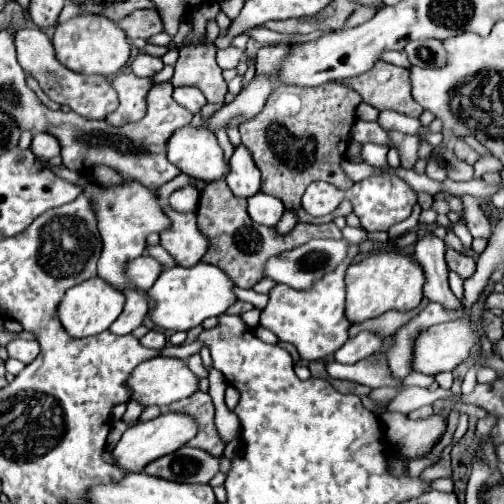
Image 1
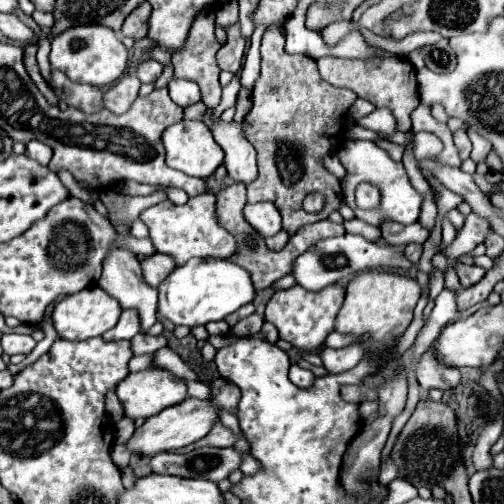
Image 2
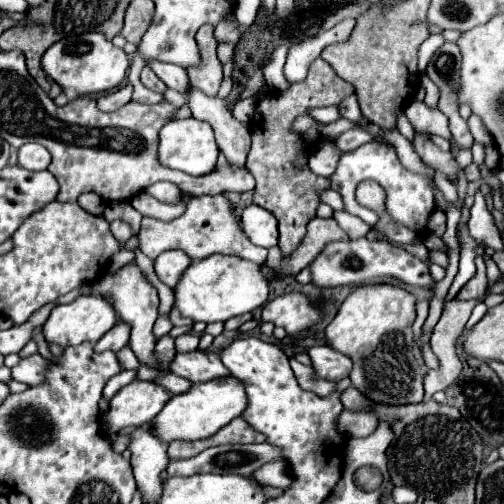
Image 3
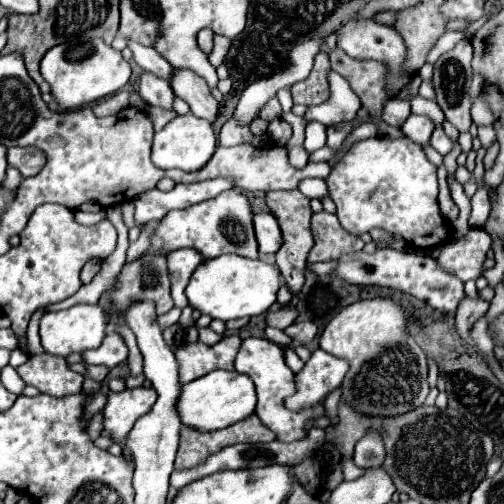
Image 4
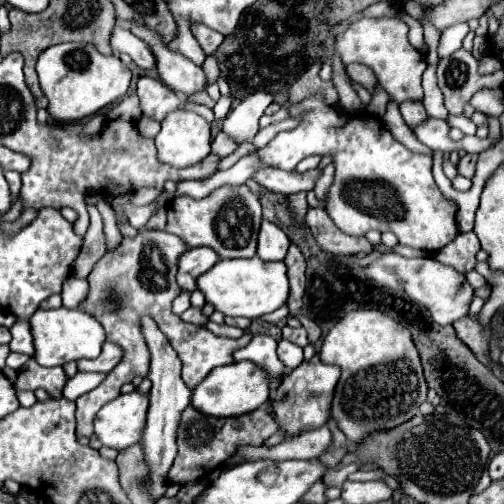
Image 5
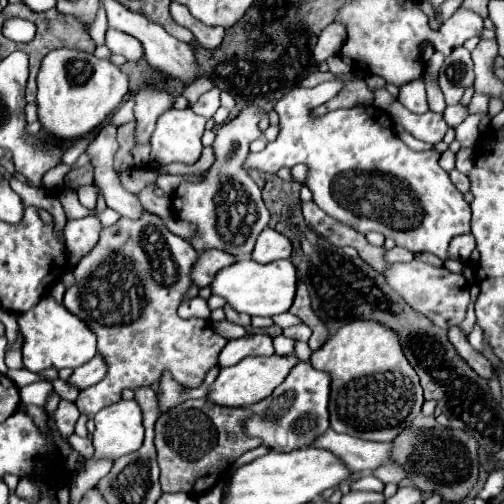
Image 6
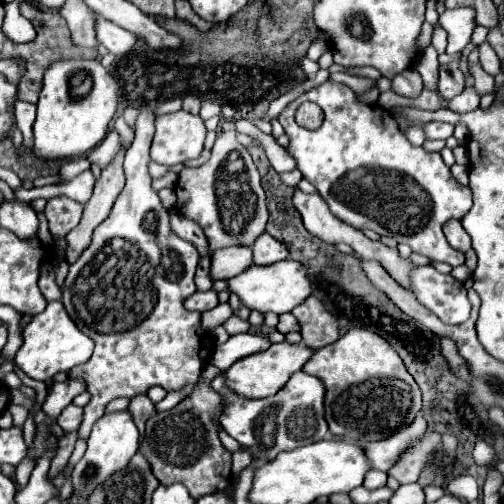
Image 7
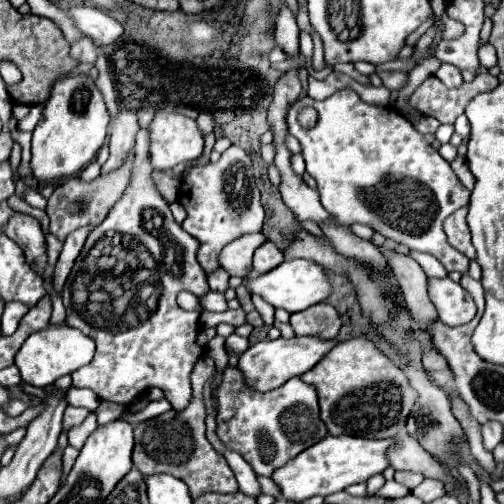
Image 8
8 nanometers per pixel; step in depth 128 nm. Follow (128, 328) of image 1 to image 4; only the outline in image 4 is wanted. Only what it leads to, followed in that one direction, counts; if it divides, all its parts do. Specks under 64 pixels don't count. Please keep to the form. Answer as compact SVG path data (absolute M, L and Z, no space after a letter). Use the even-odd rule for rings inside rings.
M108 332L106 338L102 340L100 348L96 350L88 350L82 354L84 362L88 364L104 364L108 368L114 368L116 364L124 362L128 356L128 348L124 344L124 338L116 332Z

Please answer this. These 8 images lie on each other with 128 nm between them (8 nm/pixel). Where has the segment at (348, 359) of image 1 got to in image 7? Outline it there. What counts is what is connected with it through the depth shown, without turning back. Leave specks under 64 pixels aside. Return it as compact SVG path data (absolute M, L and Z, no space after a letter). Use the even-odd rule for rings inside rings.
M298 370L290 376L284 388L280 388L274 396L268 398L248 400L228 392L220 424L232 438L236 438L242 446L248 446L252 450L250 454L258 458L258 464L264 464L268 460L274 460L278 452L314 444L330 436L328 424L324 420L324 394L326 388L320 378L308 376L302 370Z

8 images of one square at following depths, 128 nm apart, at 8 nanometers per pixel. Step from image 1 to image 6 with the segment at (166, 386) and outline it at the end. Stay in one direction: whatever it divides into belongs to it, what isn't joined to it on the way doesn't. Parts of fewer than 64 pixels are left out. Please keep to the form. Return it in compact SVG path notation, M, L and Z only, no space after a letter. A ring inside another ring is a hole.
M120 400L102 408L94 416L96 430L92 434L96 458L120 458L142 446L144 426L142 410L136 400Z

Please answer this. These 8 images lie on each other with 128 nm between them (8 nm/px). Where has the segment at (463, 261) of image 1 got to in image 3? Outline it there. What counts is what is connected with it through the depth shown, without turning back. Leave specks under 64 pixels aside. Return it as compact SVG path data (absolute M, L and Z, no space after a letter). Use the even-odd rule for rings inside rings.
M482 256L476 258L476 268L478 268L478 270L476 270L474 278L470 278L470 282L460 290L460 294L458 294L460 300L478 298L478 296L482 296L482 294L486 292L486 288L488 288L488 278L486 278L486 266L484 266L484 258L482 258Z

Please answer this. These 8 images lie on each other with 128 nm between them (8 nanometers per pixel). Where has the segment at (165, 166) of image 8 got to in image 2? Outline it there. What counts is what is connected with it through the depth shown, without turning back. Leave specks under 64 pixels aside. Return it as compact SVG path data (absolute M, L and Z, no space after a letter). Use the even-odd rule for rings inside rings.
M182 120L164 130L166 164L188 176L208 178L224 158L210 128L204 122Z

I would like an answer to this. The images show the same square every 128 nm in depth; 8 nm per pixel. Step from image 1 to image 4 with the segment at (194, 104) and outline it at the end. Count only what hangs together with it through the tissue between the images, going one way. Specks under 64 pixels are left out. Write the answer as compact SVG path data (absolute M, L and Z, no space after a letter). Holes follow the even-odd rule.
M128 40L128 46L130 50L134 52L134 62L146 70L146 72L152 72L156 74L158 78L164 78L164 80L172 80L172 74L174 74L174 66L168 64L168 60L164 60L154 48L146 48L138 42L132 42Z

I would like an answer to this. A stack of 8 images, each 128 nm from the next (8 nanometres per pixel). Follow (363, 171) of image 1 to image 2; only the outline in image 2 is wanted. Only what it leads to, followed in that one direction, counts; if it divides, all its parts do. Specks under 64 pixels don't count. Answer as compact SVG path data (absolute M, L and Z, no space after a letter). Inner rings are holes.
M334 152L334 156L332 156L332 154L328 154L328 156L324 158L324 166L326 166L334 176L338 176L338 178L342 178L342 176L344 176L344 166L340 164L340 160L338 160L336 152Z

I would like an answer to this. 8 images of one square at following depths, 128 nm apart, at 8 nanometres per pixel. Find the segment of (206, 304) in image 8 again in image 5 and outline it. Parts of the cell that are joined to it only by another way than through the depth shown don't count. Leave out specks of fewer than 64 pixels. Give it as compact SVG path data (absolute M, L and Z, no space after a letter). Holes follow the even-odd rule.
M188 308L182 316L180 316L184 322L190 322L190 324L198 324L198 326L204 326L208 322L208 318L200 312L200 308Z

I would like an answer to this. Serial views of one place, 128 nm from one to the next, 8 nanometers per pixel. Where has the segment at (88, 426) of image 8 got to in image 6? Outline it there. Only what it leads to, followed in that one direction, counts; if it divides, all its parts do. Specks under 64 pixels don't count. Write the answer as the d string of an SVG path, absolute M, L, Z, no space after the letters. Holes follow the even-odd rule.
M146 84L136 96L136 142L148 142L150 134L154 132L156 120L160 118L160 114L164 114L166 110L170 110L174 106L174 98L164 92L162 88L152 88L150 84ZM144 212L140 220L120 218L114 226L102 228L100 240L94 246L94 250L86 254L74 268L76 284L68 288L64 294L64 306L80 320L84 320L92 332L96 332L98 352L106 358L108 364L108 372L104 380L80 392L76 406L82 414L94 416L104 406L118 402L122 398L124 388L134 390L138 386L150 386L158 382L164 370L172 372L174 380L178 380L182 386L198 388L202 386L208 370L218 366L218 354L228 340L216 334L208 320L200 320L200 318L182 320L176 314L178 302L182 300L182 296L192 284L190 268L196 256L198 256L196 250L186 238L172 234L166 228L164 220L160 220L150 212Z

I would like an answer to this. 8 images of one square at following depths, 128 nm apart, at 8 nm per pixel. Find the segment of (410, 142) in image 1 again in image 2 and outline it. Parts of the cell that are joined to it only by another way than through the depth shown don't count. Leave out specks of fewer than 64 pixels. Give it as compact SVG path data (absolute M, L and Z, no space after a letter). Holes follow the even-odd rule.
M418 132L414 136L412 142L412 150L416 160L424 160L424 158L436 158L442 152L442 142L430 134L430 132Z

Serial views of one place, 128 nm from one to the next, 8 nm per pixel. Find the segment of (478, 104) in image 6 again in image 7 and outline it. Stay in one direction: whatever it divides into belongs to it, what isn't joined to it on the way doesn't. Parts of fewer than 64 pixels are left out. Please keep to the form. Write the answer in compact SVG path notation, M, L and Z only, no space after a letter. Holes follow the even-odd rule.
M480 64L472 66L472 74L474 74L474 78L476 78L474 88L476 88L476 92L478 92L480 96L494 92L494 78L492 78L492 76L488 76L488 74L480 68Z

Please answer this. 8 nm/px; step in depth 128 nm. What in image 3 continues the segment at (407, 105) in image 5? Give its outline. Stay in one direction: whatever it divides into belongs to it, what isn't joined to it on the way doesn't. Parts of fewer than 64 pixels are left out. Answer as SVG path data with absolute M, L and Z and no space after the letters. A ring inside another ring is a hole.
M416 134L416 138L414 138L414 150L422 158L422 162L426 166L446 174L446 178L450 182L458 182L460 166L456 164L454 156L450 152L442 152L440 148L436 148L436 144L432 144L430 140L424 140L424 138L426 138L424 134Z

